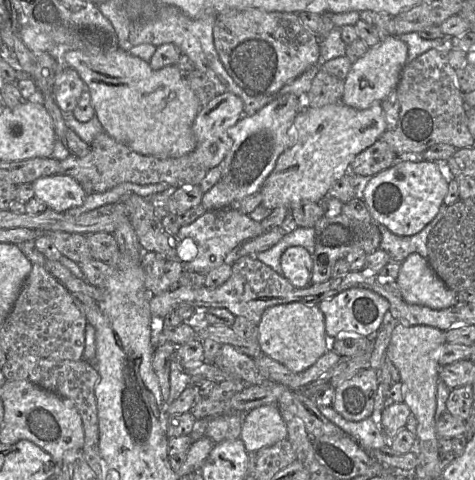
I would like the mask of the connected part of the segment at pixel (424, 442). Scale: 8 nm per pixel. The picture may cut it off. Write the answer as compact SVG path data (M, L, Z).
M398 322L386 351L400 373L404 402L417 420L414 450L419 456L419 464L437 463L439 460L439 437L435 430L436 391L441 368L438 363L439 347L446 342L445 333L440 329L424 325L404 326Z

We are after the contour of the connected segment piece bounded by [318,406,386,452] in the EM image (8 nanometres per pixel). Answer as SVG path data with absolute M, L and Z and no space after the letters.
M321 406L318 409L328 420L355 439L367 452L386 446L385 435L371 417L356 422L345 419L332 406Z

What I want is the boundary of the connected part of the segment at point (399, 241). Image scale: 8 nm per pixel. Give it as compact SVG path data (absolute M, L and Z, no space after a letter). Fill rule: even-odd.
M442 204L435 218L422 231L412 236L398 236L385 226L376 224L381 233L379 249L387 252L391 257L391 261L398 263L402 263L413 253L417 253L427 259L428 236L437 223L445 216L447 207L445 204Z

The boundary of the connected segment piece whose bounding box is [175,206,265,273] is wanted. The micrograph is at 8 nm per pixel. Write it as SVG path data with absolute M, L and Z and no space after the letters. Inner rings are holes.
M228 207L218 210L206 211L194 222L181 226L175 235L177 246L184 239L190 239L197 249L196 256L190 261L179 262L183 269L194 272L206 273L226 261L229 261L233 253L247 240L263 234L261 222L253 220L249 215L240 212L236 207Z

